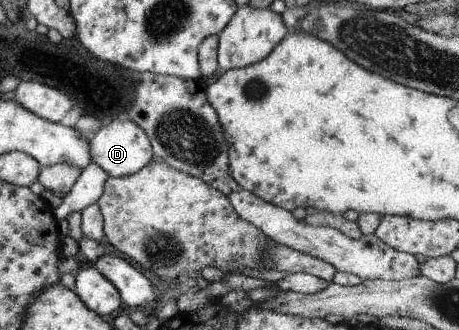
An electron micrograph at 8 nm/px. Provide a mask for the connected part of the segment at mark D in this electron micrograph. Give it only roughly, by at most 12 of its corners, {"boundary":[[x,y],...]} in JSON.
{"boundary":[[113,118],[88,140],[90,162],[108,177],[151,161],[145,131]]}

